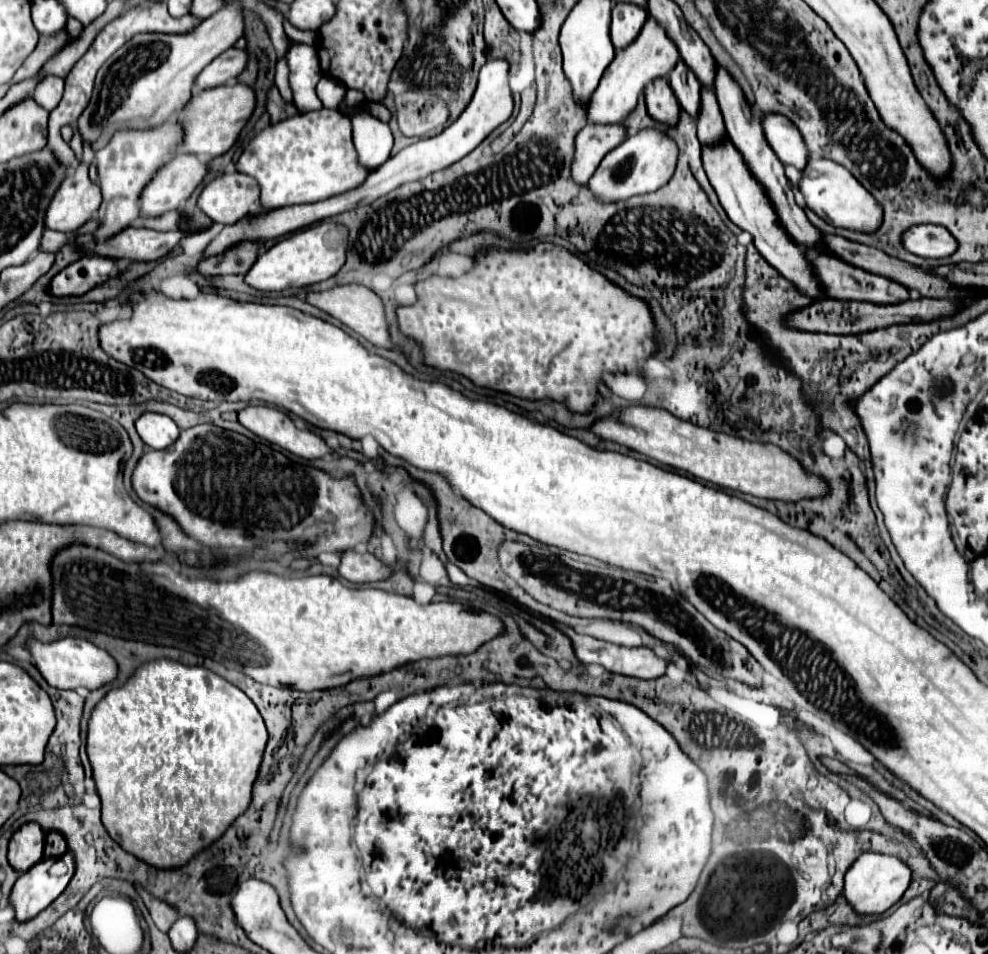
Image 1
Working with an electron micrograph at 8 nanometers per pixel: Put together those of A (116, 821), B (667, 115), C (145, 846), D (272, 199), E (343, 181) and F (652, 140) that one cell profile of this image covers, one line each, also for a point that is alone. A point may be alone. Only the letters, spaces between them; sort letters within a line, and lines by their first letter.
A C
B
D E
F

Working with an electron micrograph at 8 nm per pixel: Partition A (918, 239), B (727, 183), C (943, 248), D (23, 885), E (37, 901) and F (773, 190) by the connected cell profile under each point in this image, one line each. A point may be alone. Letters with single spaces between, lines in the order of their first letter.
A C
B
D E
F

